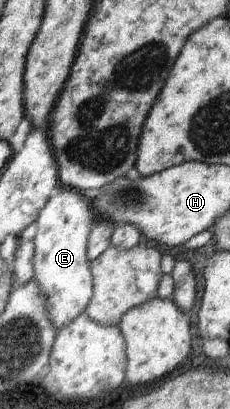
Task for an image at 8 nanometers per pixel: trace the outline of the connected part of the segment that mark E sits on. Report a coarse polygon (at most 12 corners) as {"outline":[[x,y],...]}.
{"outline":[[63,188],[36,219],[33,268],[57,329],[92,299],[95,214]]}

